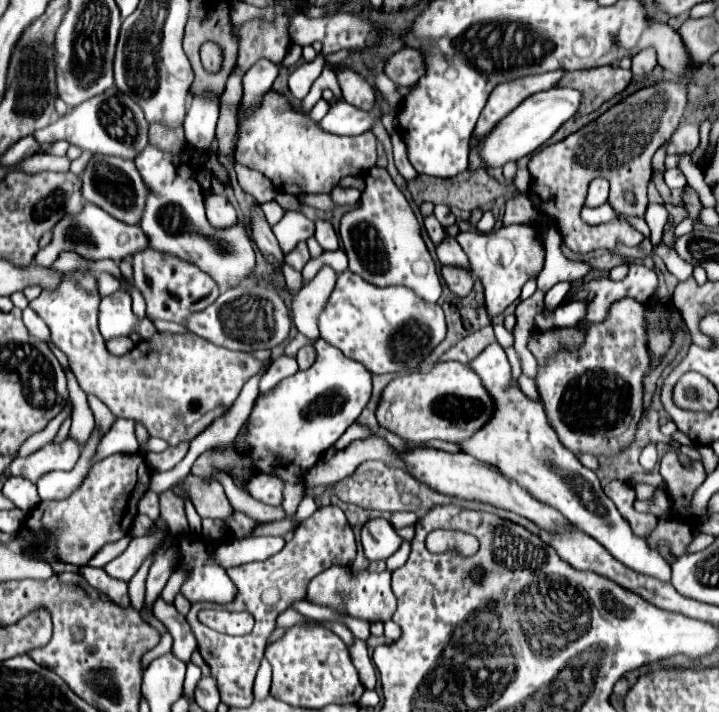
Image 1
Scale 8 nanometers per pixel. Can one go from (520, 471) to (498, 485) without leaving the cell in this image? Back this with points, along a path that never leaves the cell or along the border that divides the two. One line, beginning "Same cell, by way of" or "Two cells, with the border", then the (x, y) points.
Two cells, with the border (484, 462), (495, 466), (504, 476), (507, 476), (507, 479), (515, 480), (515, 483), (526, 488), (534, 496)

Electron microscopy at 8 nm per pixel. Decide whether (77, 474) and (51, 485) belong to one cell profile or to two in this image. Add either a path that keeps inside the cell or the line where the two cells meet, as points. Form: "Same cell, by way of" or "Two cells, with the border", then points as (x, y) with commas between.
Same cell, by way of (64, 481)

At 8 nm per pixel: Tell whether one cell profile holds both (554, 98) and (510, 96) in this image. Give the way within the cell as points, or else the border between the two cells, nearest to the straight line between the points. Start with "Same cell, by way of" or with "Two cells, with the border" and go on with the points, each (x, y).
Two cells, with the border (478, 144), (485, 140), (488, 134), (492, 133), (492, 130), (498, 126), (499, 121), (509, 116), (510, 112), (513, 112), (526, 98), (559, 85)

